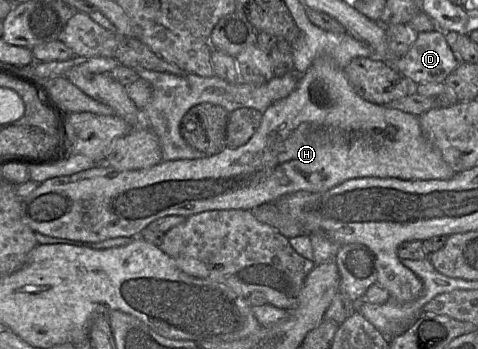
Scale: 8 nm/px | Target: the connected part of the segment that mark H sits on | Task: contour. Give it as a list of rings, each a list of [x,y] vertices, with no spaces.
[[[320,56],[300,77],[296,89],[288,97],[272,104],[263,112],[260,127],[246,144],[237,148],[226,146],[218,154],[207,158],[162,161],[148,169],[120,171],[112,167],[98,167],[70,176],[46,180],[39,184],[29,196],[22,199],[22,219],[35,233],[79,242],[98,243],[117,237],[138,237],[150,223],[167,216],[178,215],[187,218],[210,210],[252,210],[257,206],[274,202],[283,196],[298,191],[325,192],[353,178],[377,177],[402,180],[446,180],[453,177],[456,173],[457,172],[444,161],[439,149],[432,145],[424,136],[420,127],[419,116],[388,108],[387,106],[380,106],[363,99],[355,92],[349,83],[344,70],[339,68],[329,57]]]

